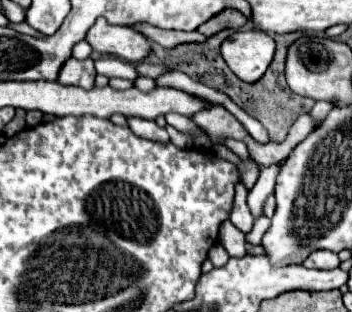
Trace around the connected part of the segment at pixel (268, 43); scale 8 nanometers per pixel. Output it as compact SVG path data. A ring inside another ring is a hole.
M261 30L235 32L221 44L221 56L243 82L257 82L267 72L273 54L275 40Z

